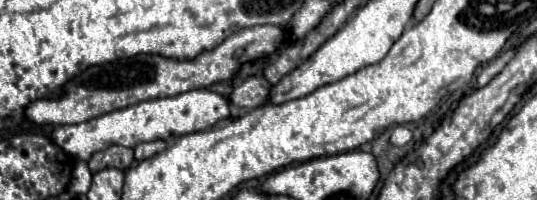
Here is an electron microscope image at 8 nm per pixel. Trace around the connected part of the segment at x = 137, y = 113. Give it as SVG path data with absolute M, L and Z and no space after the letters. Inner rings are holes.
M190 90L178 96L160 98L160 100L146 100L138 102L134 106L126 106L102 116L96 116L92 120L72 124L72 126L58 126L50 138L60 146L66 154L72 154L78 160L90 160L94 152L106 150L110 144L120 144L134 148L140 142L152 142L152 140L170 140L192 132L202 132L212 128L216 122L226 120L230 116L230 102L226 96L220 96L210 90Z

